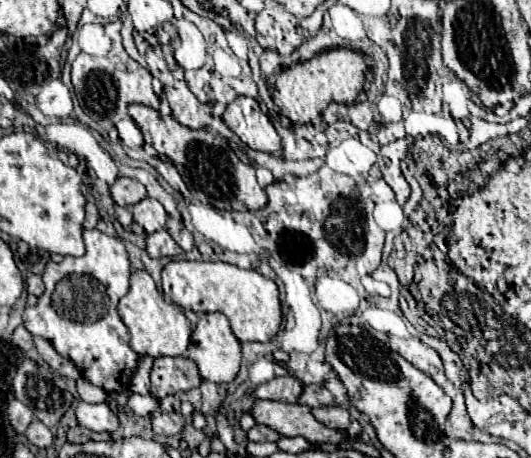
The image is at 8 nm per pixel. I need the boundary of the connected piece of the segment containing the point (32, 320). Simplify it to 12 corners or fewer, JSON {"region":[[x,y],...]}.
{"region":[[119,237],[47,263],[23,321],[109,393],[137,353],[117,313],[129,291]]}

